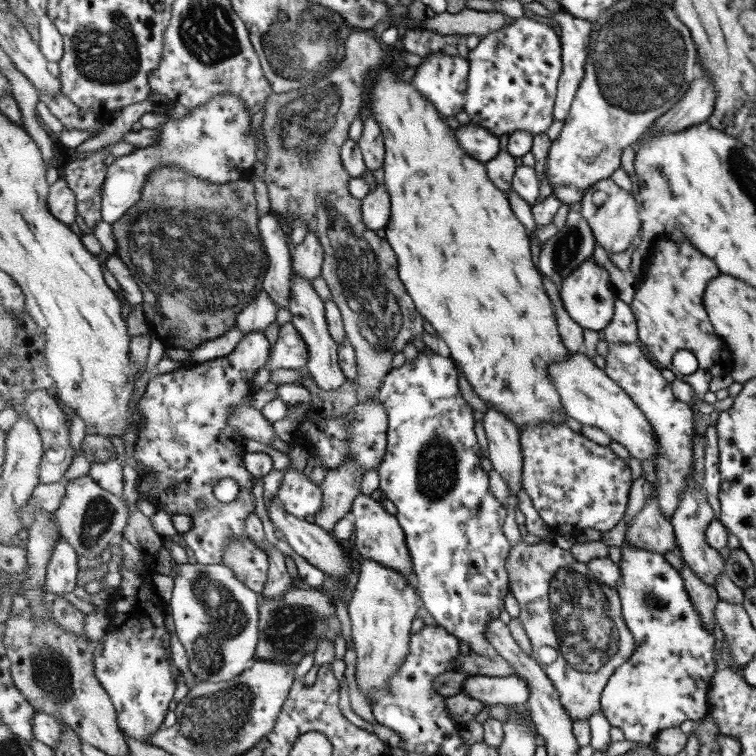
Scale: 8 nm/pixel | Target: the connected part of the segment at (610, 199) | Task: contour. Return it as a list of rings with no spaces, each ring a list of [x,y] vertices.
[[[606,179],[587,190],[579,204],[582,206],[581,212],[593,229],[598,244],[607,253],[623,252],[631,248],[631,244],[637,246],[641,237],[642,219],[640,204],[633,194],[625,192],[612,179]]]

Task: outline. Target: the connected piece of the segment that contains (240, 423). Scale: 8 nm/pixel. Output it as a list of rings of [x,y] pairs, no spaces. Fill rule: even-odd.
[[[240,404],[236,408],[232,408],[228,419],[246,438],[266,443],[267,446],[271,444],[271,440],[275,436],[278,436],[274,423],[267,420],[262,409],[257,410],[248,404]]]

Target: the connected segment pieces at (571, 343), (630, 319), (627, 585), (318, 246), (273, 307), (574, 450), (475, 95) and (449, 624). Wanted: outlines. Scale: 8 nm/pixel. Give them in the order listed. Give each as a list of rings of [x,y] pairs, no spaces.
[[[541,272],[543,278],[543,286],[545,286],[545,292],[547,296],[551,298],[553,302],[553,310],[555,310],[555,320],[557,320],[557,328],[559,328],[559,334],[561,334],[561,340],[565,344],[565,348],[575,354],[582,351],[583,337],[582,328],[575,323],[566,309],[563,306],[561,297],[559,296],[559,289],[557,286]]]
[[[619,298],[616,301],[614,320],[600,334],[604,340],[615,344],[633,344],[640,340],[638,321],[631,305]]]
[[[626,540],[620,548],[622,581],[616,590],[622,601],[624,619],[635,635],[636,648],[634,656],[617,669],[607,683],[602,694],[602,711],[612,726],[622,730],[626,740],[653,744],[662,729],[679,728],[685,720],[697,723],[710,712],[714,674],[721,668],[713,658],[717,638],[703,626],[685,588],[683,576],[665,560],[663,554],[635,548]]]
[[[309,231],[302,244],[292,248],[293,272],[313,282],[321,274],[323,256],[325,256],[325,250],[319,237]]]
[[[264,290],[237,318],[238,327],[248,335],[251,332],[263,332],[278,319],[279,308]]]
[[[531,423],[521,432],[520,441],[524,454],[522,486],[530,494],[543,521],[555,534],[581,538],[587,528],[601,533],[609,532],[623,520],[629,507],[633,474],[629,464],[619,458],[609,445],[597,444],[581,433],[574,432],[565,423]]]
[[[529,17],[517,18],[509,26],[481,38],[479,44],[469,52],[469,89],[465,97],[465,109],[472,124],[488,128],[498,137],[515,131],[529,131],[533,134],[547,132],[555,122],[555,106],[558,99],[559,80],[563,75],[562,36],[544,23]]]
[[[427,350],[425,353],[421,351],[415,360],[392,368],[377,394],[386,405],[390,421],[386,455],[377,468],[379,489],[396,504],[396,518],[405,532],[413,571],[416,572],[416,588],[424,608],[437,624],[459,640],[468,642],[472,652],[485,657],[485,649],[489,646],[485,636],[486,624],[489,618],[501,614],[505,596],[511,592],[506,565],[512,547],[509,538],[503,536],[507,509],[491,494],[489,474],[481,468],[484,443],[477,442],[475,410],[461,396],[455,363],[445,350],[440,355]]]

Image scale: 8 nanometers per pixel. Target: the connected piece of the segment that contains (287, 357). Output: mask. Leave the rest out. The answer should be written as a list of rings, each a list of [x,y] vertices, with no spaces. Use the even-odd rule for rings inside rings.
[[[290,322],[280,327],[267,366],[275,368],[303,368],[308,365],[309,347],[303,335]]]

